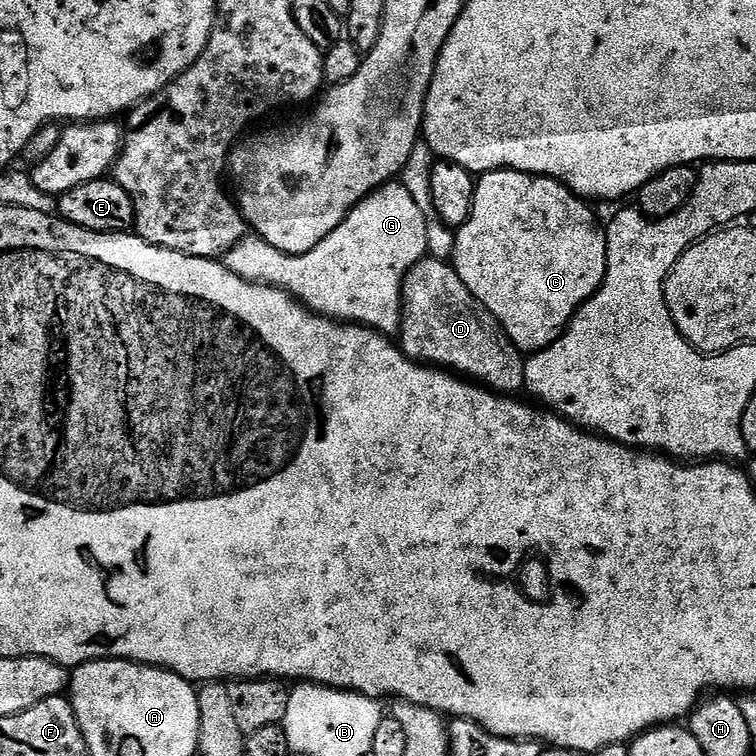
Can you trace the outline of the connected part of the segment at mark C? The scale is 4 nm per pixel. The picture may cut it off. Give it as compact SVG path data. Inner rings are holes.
M511 170L486 172L476 180L470 218L462 227L455 229L456 245L450 260L458 278L462 278L466 290L470 290L476 301L498 321L504 333L510 338L510 342L514 342L514 346L525 354L541 352L544 348L549 348L564 333L576 311L604 285L608 269L608 238L602 224L596 221L595 214L587 207L591 208L581 197L574 195L565 184L559 184L557 180L552 180L548 176L532 176L528 172Z

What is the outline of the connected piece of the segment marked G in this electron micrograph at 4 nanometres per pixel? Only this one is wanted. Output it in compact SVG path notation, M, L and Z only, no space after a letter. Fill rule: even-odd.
M389 182L370 193L361 204L356 204L350 210L350 214L338 225L325 240L318 242L318 246L314 246L314 250L310 250L301 256L287 256L282 250L278 250L274 246L270 246L265 240L260 239L255 234L249 234L244 237L242 242L238 242L223 257L223 264L229 268L234 274L238 274L243 280L249 280L252 284L269 284L272 288L281 288L284 292L289 292L291 296L296 297L305 308L315 312L317 316L327 316L328 319L337 322L347 322L349 324L363 324L365 328L375 328L377 332L384 333L385 336L392 338L399 333L400 330L400 295L402 294L402 286L406 274L411 270L419 260L425 259L429 255L427 248L427 220L423 216L422 210L418 208L414 202L413 195L406 190L406 186L400 182Z

